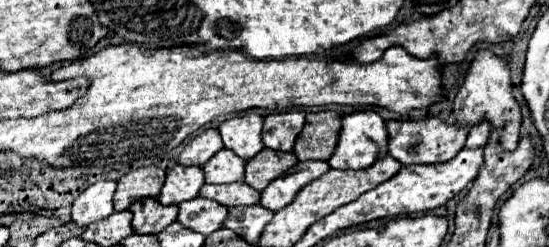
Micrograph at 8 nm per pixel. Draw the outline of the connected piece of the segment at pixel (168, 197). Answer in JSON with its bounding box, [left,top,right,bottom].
[159,164,205,206]

